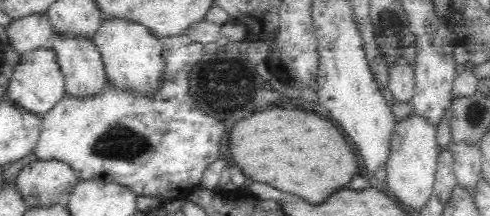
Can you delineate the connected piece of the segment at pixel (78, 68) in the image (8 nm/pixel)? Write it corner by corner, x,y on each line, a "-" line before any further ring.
54,34
50,47
56,52
66,94
82,97
101,92
107,79
102,56
93,39

